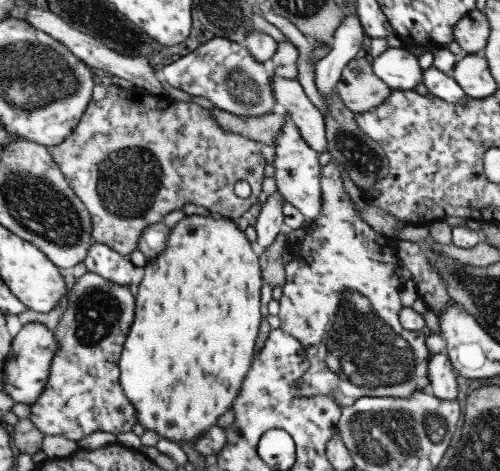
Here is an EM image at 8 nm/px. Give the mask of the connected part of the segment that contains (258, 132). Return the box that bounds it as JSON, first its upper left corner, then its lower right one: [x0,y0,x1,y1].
[208,109,284,146]

